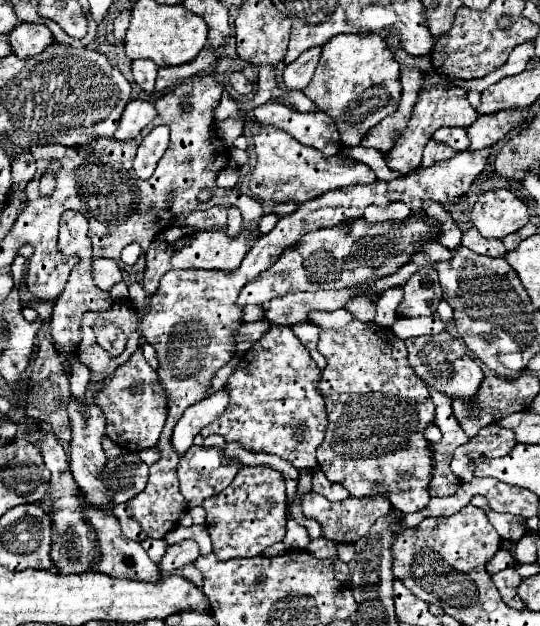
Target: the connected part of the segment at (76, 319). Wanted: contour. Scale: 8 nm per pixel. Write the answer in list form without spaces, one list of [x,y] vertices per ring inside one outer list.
[[[82,258],[78,262],[80,266],[72,270],[70,278],[64,288],[64,294],[56,300],[54,312],[52,312],[52,342],[58,352],[70,352],[72,348],[76,350],[78,344],[82,342],[82,314],[84,312],[102,312],[112,306],[112,298],[108,292],[100,290],[94,284],[94,274],[92,274],[92,258]]]

